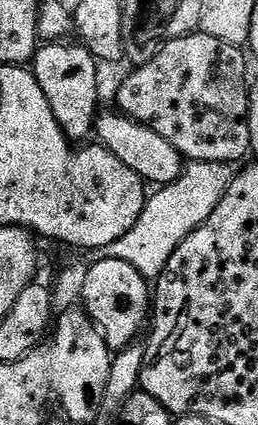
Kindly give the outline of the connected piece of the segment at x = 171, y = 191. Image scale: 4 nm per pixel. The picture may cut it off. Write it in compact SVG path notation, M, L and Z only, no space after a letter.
M188 162L174 184L161 186L152 192L156 194L147 195L138 224L134 224L134 228L130 228L122 240L114 240L114 244L99 250L99 257L126 260L126 264L138 268L142 277L149 280L159 278L166 264L170 264L170 256L178 252L178 244L182 244L190 232L210 220L233 177L233 167L227 162Z

